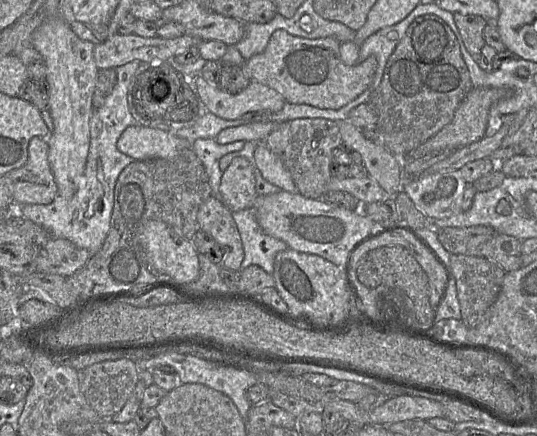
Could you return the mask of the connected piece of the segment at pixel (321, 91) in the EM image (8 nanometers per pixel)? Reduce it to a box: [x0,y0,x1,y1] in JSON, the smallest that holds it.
[242,29,377,109]

